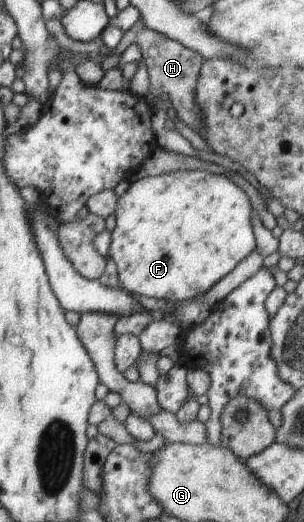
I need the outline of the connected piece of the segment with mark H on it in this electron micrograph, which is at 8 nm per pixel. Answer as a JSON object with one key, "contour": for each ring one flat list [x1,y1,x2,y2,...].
{"contour":[[139,19,132,27,123,32,115,48,107,51,107,56,121,54,131,43,137,43,141,49,142,59,144,59,148,74,148,95,146,97,150,99,151,106,159,106,159,98,164,93,168,96,168,110,173,112,189,128,201,135,203,116,193,98,197,75,202,62,200,55,164,34,145,28]]}

